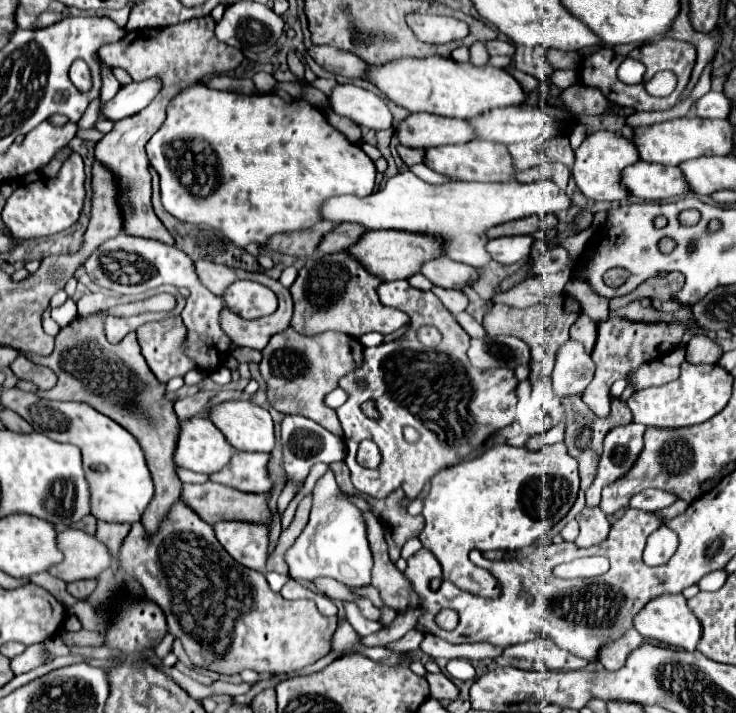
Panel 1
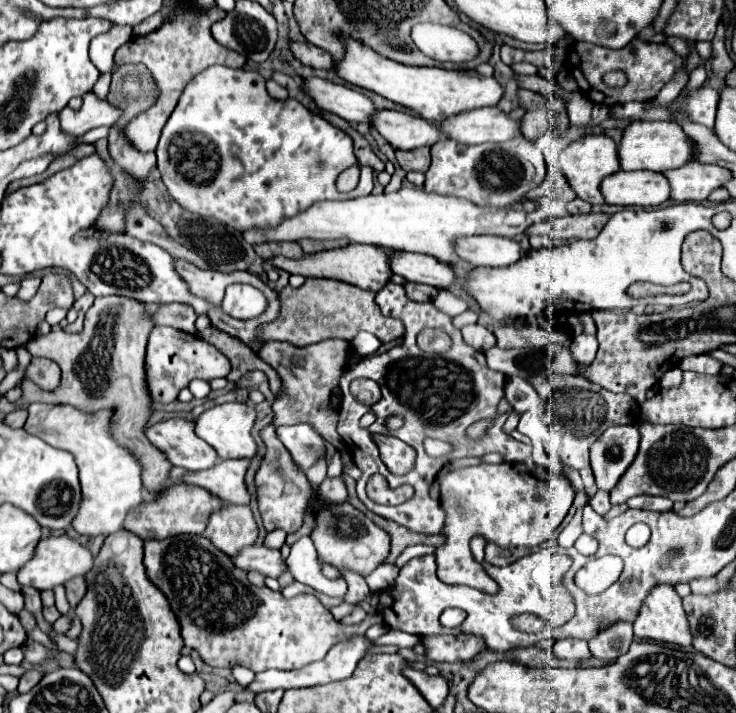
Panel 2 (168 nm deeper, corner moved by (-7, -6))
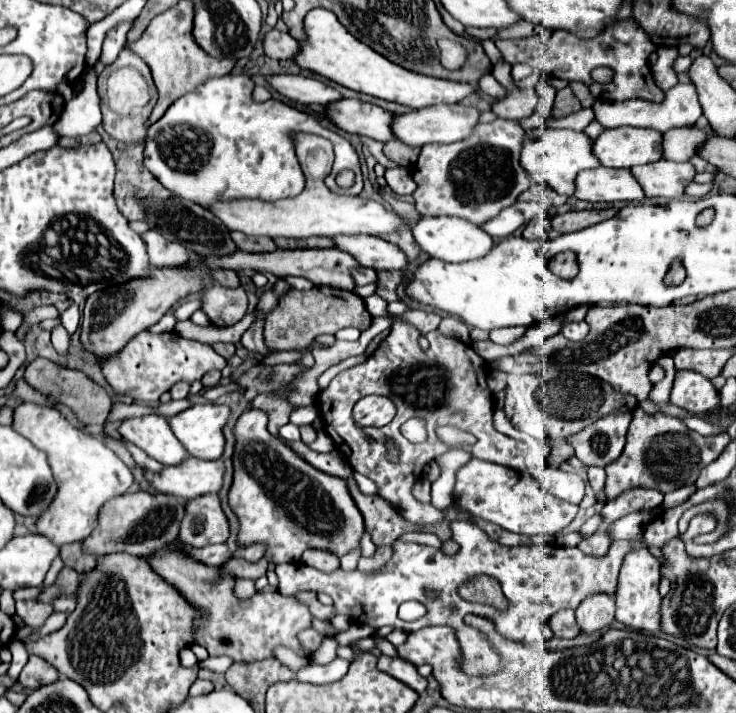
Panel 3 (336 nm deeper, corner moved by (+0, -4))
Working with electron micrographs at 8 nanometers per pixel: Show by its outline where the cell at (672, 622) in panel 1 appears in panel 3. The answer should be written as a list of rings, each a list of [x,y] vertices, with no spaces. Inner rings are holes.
[[[633,550],[625,556],[621,572],[619,572],[619,586],[617,586],[617,620],[631,630],[647,630],[659,632],[661,630],[661,600],[659,594],[661,582],[661,564],[649,550]]]

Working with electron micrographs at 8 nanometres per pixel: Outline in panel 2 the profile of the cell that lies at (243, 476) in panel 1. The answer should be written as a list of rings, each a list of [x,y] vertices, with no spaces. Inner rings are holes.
[[[222,460],[208,470],[186,472],[180,482],[194,484],[218,496],[224,504],[248,504],[250,496],[244,486],[248,460]]]

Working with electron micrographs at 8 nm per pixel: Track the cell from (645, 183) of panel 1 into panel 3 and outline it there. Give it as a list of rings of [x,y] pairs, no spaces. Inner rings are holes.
[[[605,166],[585,170],[577,176],[575,186],[575,198],[587,202],[641,202],[645,198],[641,184],[633,178],[633,172],[629,170]]]

